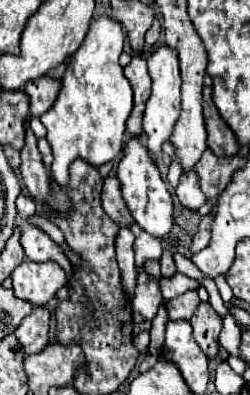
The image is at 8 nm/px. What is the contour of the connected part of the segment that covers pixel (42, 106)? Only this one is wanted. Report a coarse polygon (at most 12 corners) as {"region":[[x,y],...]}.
{"region":[[43,76],[27,82],[31,116],[55,104],[61,80]]}

